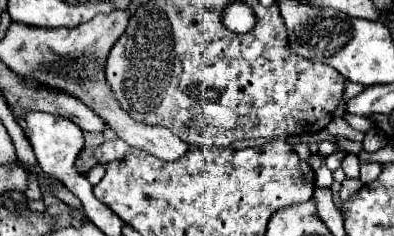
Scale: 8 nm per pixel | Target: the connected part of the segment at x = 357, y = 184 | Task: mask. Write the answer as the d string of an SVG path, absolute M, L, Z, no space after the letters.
M346 178L341 183L341 189L339 192L339 196L341 200L348 200L359 188L361 188L363 184L361 184L360 179L352 179L352 178Z

